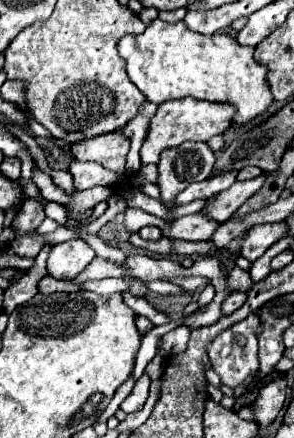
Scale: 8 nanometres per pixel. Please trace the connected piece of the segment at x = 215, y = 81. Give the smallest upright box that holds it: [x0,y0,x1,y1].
[119,19,273,125]

